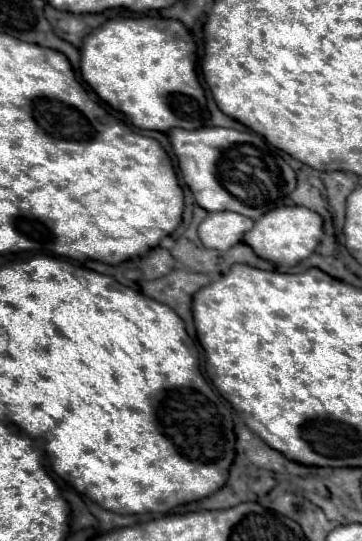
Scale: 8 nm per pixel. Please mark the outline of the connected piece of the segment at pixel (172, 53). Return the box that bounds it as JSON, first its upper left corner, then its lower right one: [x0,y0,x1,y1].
[81,16,205,132]

